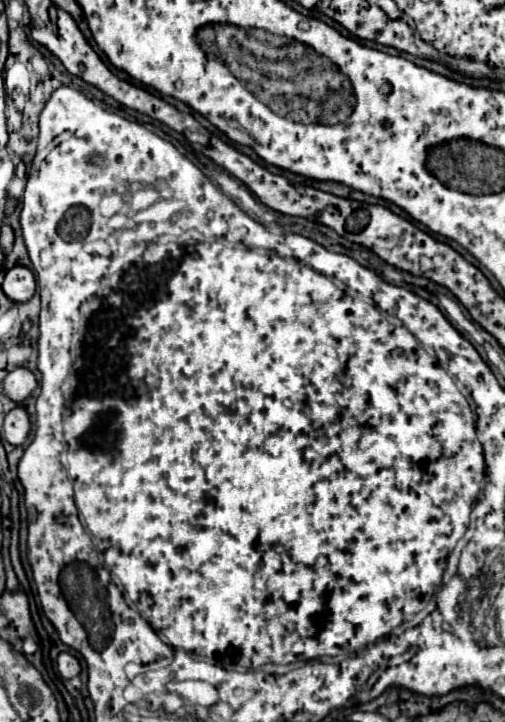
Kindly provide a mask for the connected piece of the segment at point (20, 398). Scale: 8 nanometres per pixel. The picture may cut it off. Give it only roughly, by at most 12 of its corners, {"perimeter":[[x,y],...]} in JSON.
{"perimeter":[[23,367],[3,379],[5,395],[21,403],[37,387],[35,375]]}

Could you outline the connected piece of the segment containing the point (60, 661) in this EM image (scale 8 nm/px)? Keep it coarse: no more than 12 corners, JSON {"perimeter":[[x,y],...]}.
{"perimeter":[[59,653],[57,667],[65,679],[81,671],[77,657]]}

